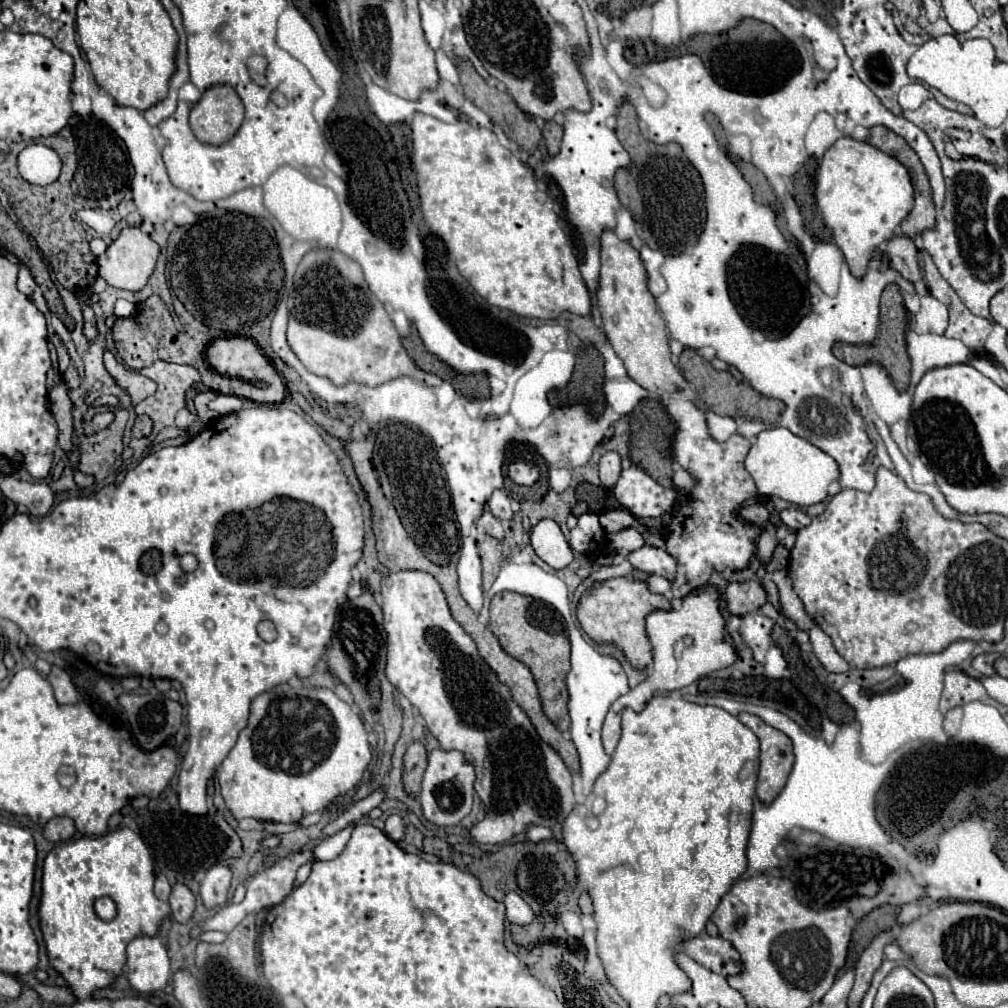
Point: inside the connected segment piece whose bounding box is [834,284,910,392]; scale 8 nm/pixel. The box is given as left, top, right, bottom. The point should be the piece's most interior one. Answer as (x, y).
(889, 350)

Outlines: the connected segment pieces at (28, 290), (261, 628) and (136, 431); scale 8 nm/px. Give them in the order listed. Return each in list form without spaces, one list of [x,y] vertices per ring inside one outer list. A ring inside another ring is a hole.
[[[20,264],[20,274],[18,274],[18,290],[20,290],[22,294],[26,294],[26,296],[32,296],[34,288],[36,288],[36,282],[34,282],[34,278],[32,278],[30,270],[28,270],[24,264]]]
[[[264,620],[264,622],[260,622],[260,624],[258,624],[258,634],[260,634],[260,638],[262,638],[262,640],[272,642],[272,640],[276,638],[276,628],[274,628],[274,624],[272,624],[272,622]]]
[[[136,416],[136,424],[134,424],[134,428],[132,428],[134,438],[144,438],[144,436],[148,436],[150,432],[152,432],[152,422],[150,422],[150,418],[146,418],[146,416]]]

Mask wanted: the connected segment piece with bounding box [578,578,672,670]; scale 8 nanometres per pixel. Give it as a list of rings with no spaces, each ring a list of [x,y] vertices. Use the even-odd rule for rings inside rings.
[[[612,578],[602,584],[596,584],[590,592],[582,596],[578,606],[578,622],[592,642],[618,646],[624,652],[626,660],[632,664],[632,668],[644,670],[652,662],[650,640],[646,636],[646,616],[654,610],[670,610],[670,608],[672,608],[670,600],[660,594],[652,594],[644,582],[640,580],[630,582],[628,578]]]

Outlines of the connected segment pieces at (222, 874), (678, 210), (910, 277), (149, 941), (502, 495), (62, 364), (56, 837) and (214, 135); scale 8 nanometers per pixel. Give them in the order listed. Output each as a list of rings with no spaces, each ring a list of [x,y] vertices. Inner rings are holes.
[[[218,864],[206,872],[204,882],[200,884],[200,896],[208,910],[226,906],[230,880],[232,880],[232,872],[230,872],[230,868],[226,868],[222,864]]]
[[[624,102],[620,108],[616,134],[630,154],[630,166],[616,174],[616,192],[620,204],[626,206],[636,220],[642,240],[652,250],[664,254],[682,254],[690,250],[698,242],[706,222],[704,186],[698,170],[688,162],[678,144],[658,146],[646,140],[638,130],[636,110],[630,102]]]
[[[904,234],[894,236],[890,242],[886,242],[884,248],[888,252],[890,266],[894,270],[898,270],[902,274],[902,278],[906,278],[912,284],[922,280],[922,272],[920,272],[920,264],[918,264],[918,250],[910,238],[906,238]]]
[[[164,920],[160,936],[136,938],[126,948],[126,978],[132,990],[140,994],[152,994],[164,990],[170,982],[170,960],[162,944],[170,922]]]
[[[496,490],[488,502],[488,508],[500,520],[512,520],[512,516],[514,516],[514,512],[510,508],[510,496],[506,494],[506,490]]]
[[[54,340],[54,346],[58,352],[58,368],[60,368],[60,372],[64,372],[70,366],[70,356],[68,356],[68,352],[60,340]]]
[[[52,818],[44,826],[44,836],[50,842],[66,842],[76,834],[76,826],[72,818]]]
[[[212,86],[190,112],[190,128],[194,136],[212,146],[228,142],[244,120],[244,106],[234,88]]]

